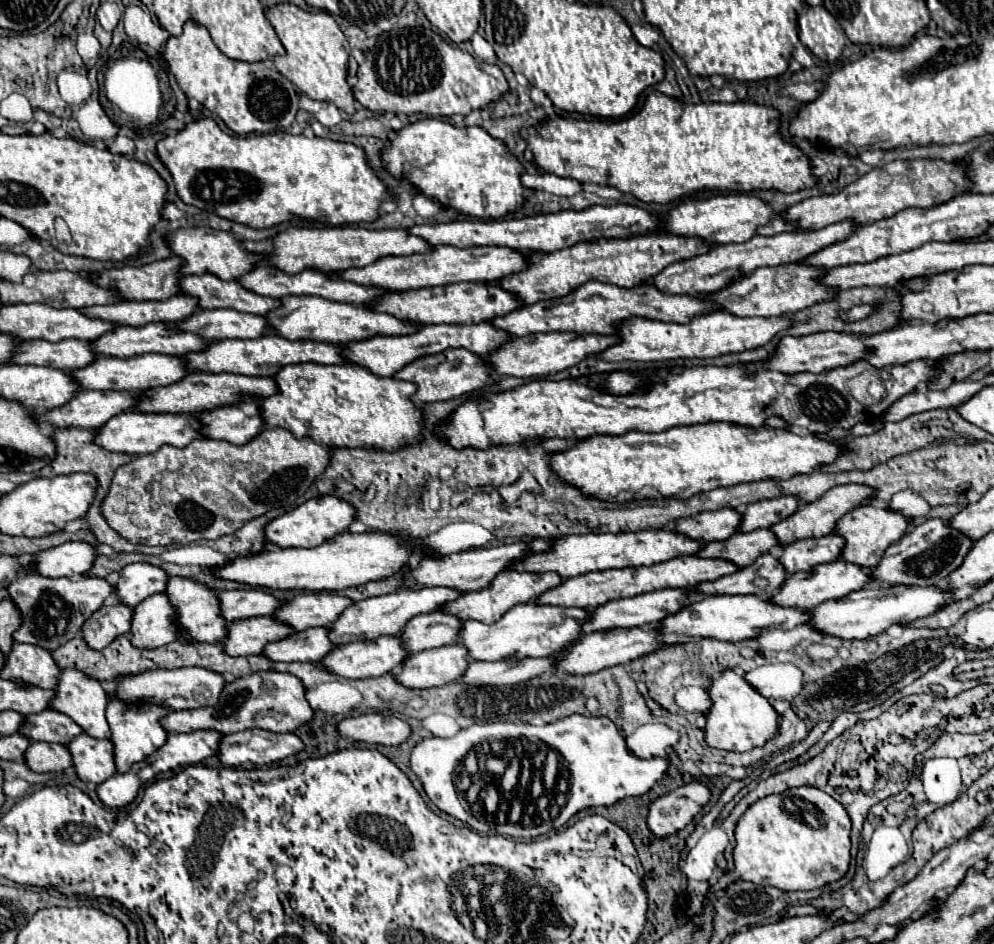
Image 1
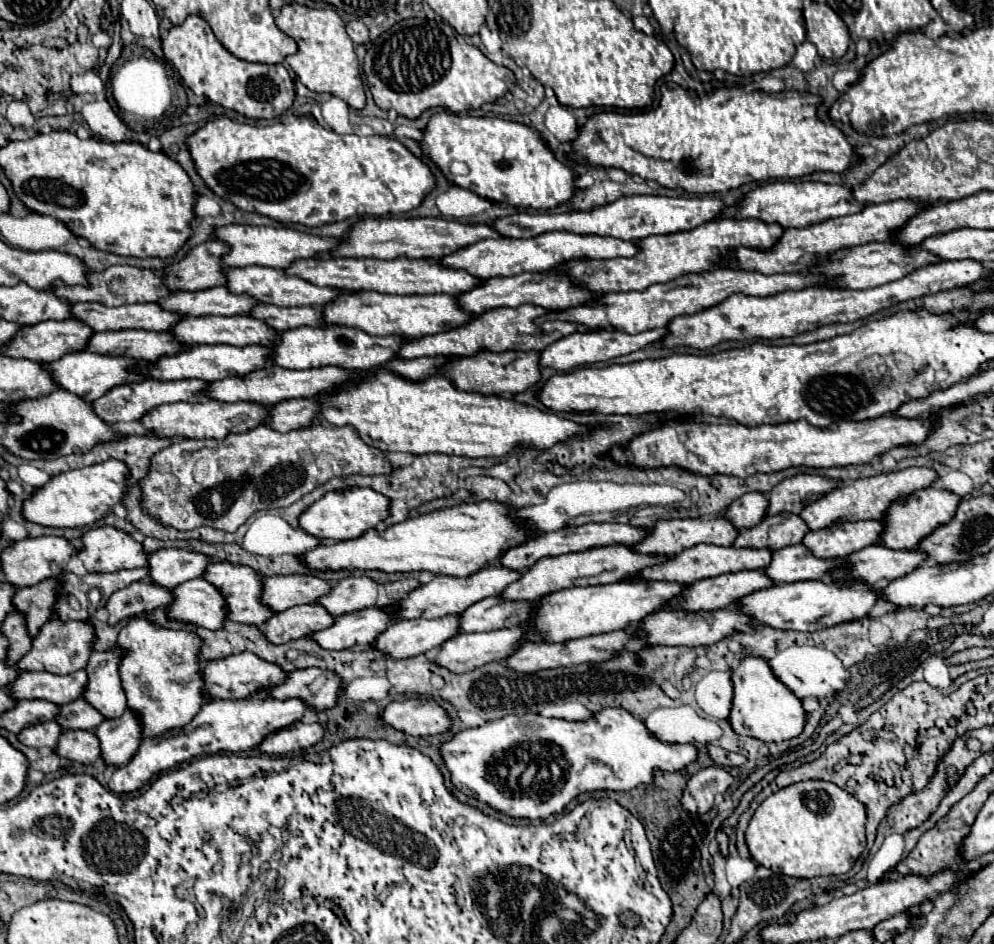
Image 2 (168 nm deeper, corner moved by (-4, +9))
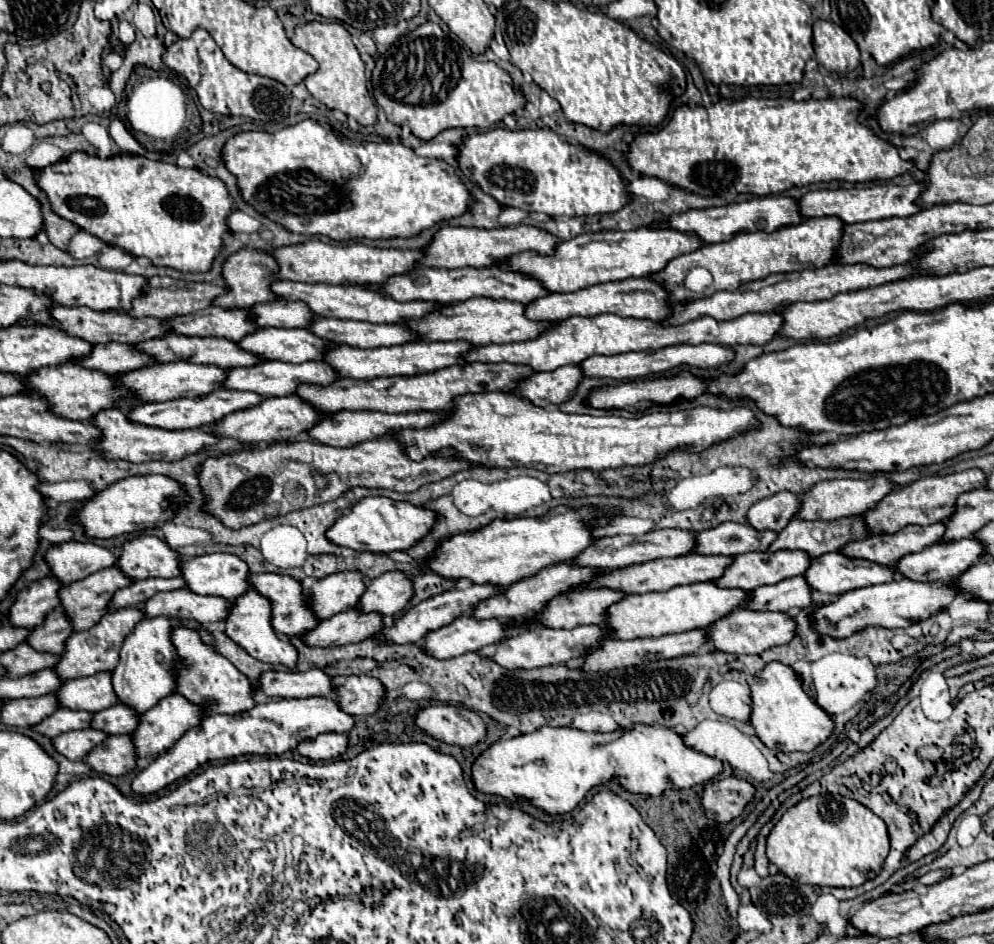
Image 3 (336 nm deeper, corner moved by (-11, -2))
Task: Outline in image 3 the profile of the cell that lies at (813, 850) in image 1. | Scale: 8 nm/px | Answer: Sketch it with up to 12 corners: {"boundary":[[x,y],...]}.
{"boundary":[[854,799],[790,807],[766,857],[796,883],[858,887],[888,855]]}

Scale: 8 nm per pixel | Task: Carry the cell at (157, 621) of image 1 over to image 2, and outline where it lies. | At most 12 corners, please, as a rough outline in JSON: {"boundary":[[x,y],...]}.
{"boundary":[[205,578],[173,588],[173,620],[219,630],[223,592]]}

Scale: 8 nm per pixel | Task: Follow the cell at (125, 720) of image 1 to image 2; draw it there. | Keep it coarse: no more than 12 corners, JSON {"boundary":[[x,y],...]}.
{"boundary":[[129,620],[121,680],[143,736],[211,700],[195,632]]}

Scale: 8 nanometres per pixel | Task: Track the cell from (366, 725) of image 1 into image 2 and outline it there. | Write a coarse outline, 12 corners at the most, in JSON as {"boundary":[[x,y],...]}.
{"boundary":[[425,698],[391,702],[383,718],[411,736],[445,734],[449,712]]}

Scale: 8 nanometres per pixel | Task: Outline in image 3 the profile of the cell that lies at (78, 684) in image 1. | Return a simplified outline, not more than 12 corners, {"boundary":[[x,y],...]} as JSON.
{"boundary":[[194,621],[138,623],[112,669],[118,703],[138,715],[174,691],[170,627]]}

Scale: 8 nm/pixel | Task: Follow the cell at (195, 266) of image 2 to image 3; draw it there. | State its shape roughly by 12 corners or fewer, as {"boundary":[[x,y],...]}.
{"boundary":[[256,249],[226,257],[228,287],[214,305],[246,309],[276,299],[274,259]]}

